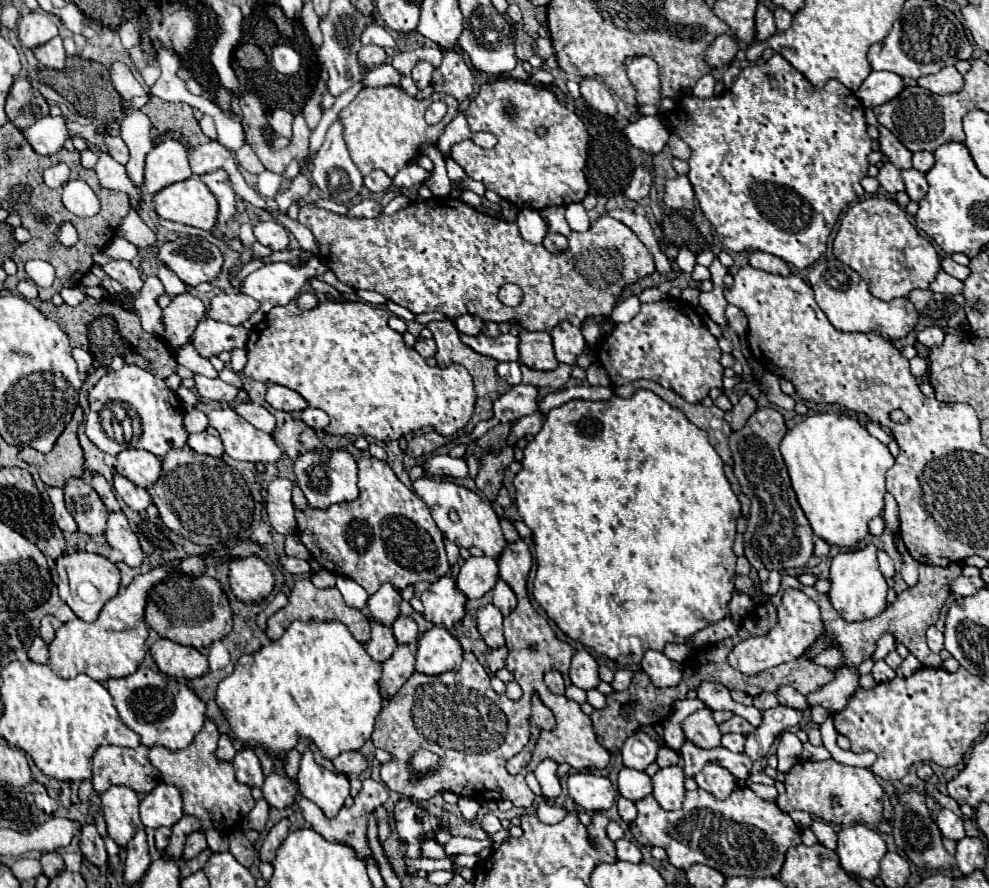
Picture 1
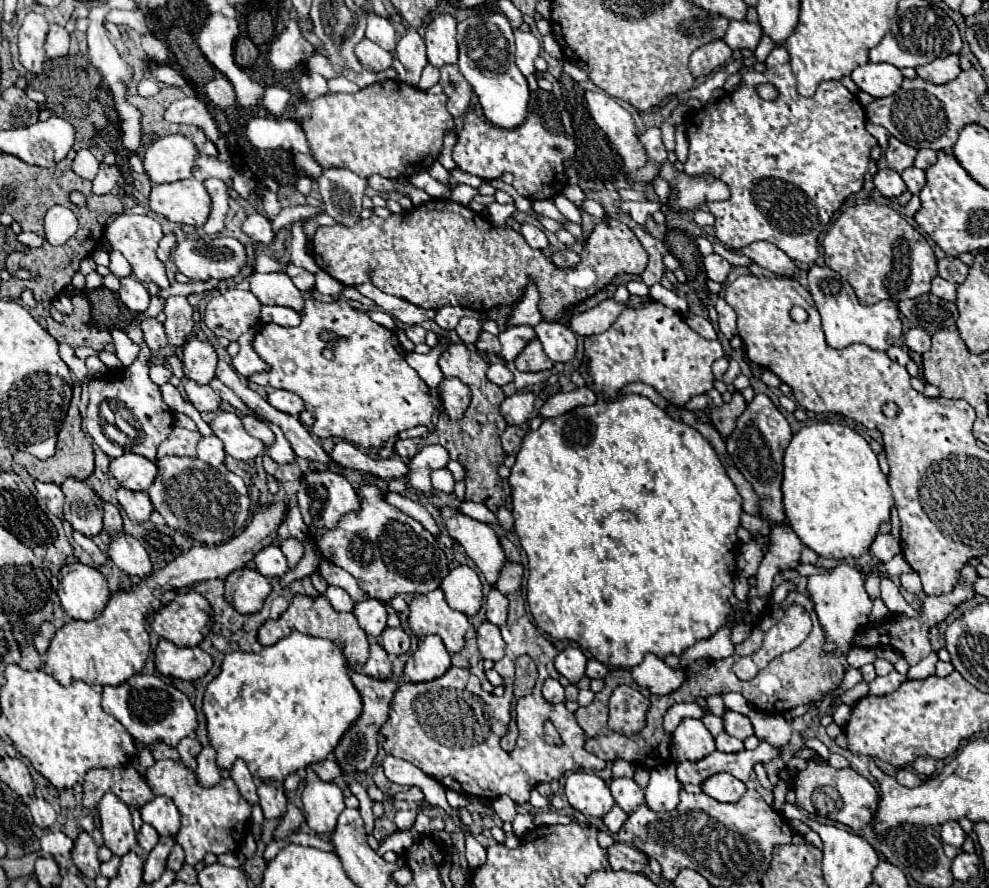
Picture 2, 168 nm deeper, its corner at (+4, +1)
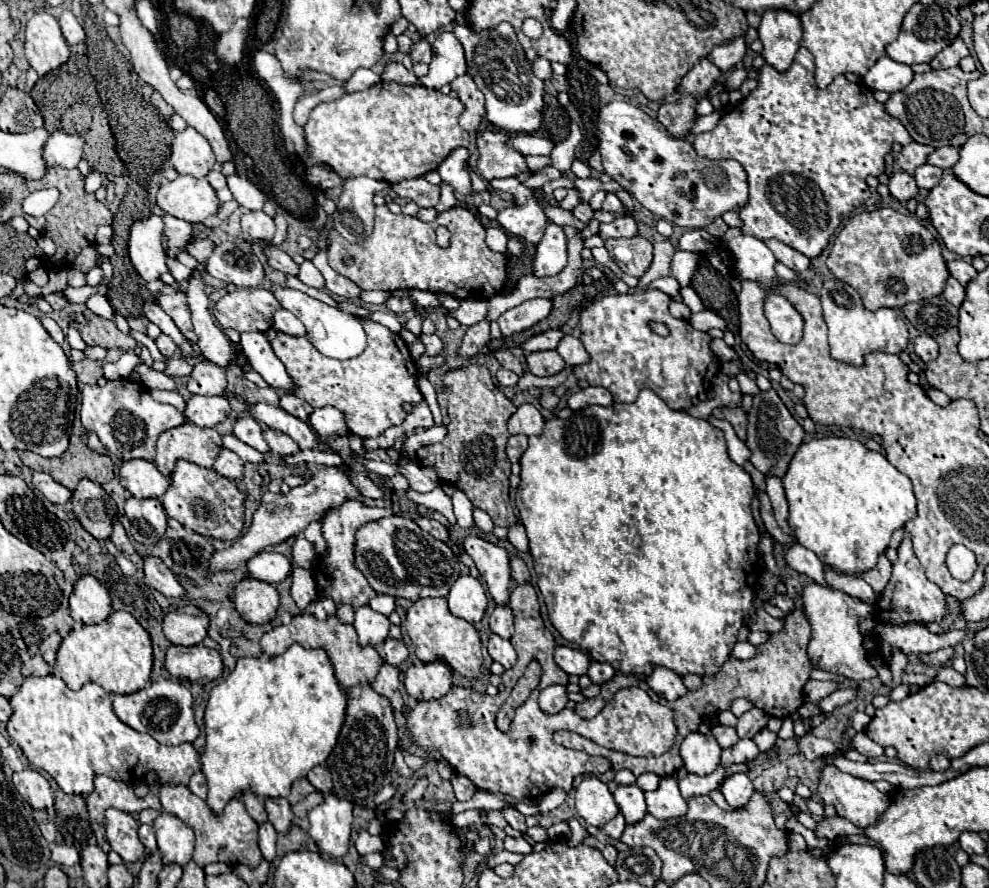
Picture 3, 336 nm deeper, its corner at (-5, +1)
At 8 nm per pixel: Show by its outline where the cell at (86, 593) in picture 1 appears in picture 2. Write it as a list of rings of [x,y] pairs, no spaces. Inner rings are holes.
[[[79,562],[61,568],[57,594],[65,614],[73,620],[95,620],[109,600],[105,576],[97,568]]]

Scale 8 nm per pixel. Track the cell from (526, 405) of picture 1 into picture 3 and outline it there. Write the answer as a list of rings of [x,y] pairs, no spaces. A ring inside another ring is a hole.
[[[534,404],[518,406],[518,410],[508,420],[510,434],[532,436],[532,434],[540,434],[542,426],[544,426],[544,418],[542,418],[540,410]]]

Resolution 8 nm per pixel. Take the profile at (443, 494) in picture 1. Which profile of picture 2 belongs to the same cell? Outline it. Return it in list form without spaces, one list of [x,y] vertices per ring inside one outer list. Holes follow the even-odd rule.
[[[443,508],[441,516],[449,536],[463,546],[465,554],[475,562],[485,580],[495,586],[499,572],[505,564],[505,554],[493,528],[465,514],[459,514],[455,508]]]

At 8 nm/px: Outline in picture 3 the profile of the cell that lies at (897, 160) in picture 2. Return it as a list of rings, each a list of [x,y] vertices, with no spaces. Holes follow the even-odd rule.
[[[910,142],[910,144],[902,146],[902,150],[900,150],[898,158],[896,158],[896,164],[900,164],[900,168],[902,168],[904,172],[914,174],[914,170],[926,162],[926,156],[928,156],[932,150],[934,150],[932,146],[924,146],[924,144]]]

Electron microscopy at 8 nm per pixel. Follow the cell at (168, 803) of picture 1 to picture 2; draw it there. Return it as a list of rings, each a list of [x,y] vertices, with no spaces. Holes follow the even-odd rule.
[[[155,796],[153,802],[145,804],[141,808],[141,818],[143,818],[143,822],[151,824],[159,836],[175,838],[181,828],[179,812],[177,812],[175,804],[165,796]]]

